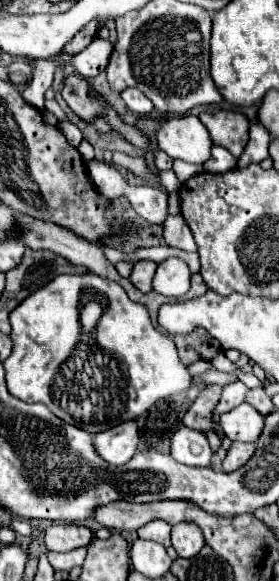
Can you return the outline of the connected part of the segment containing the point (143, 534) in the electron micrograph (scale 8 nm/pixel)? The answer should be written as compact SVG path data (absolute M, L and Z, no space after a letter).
M154 520L154 522L150 522L150 524L146 524L146 526L142 526L140 530L138 530L138 536L142 538L142 540L154 540L154 542L158 542L158 544L162 544L164 548L168 548L170 546L170 524L168 522L164 522L164 520Z

